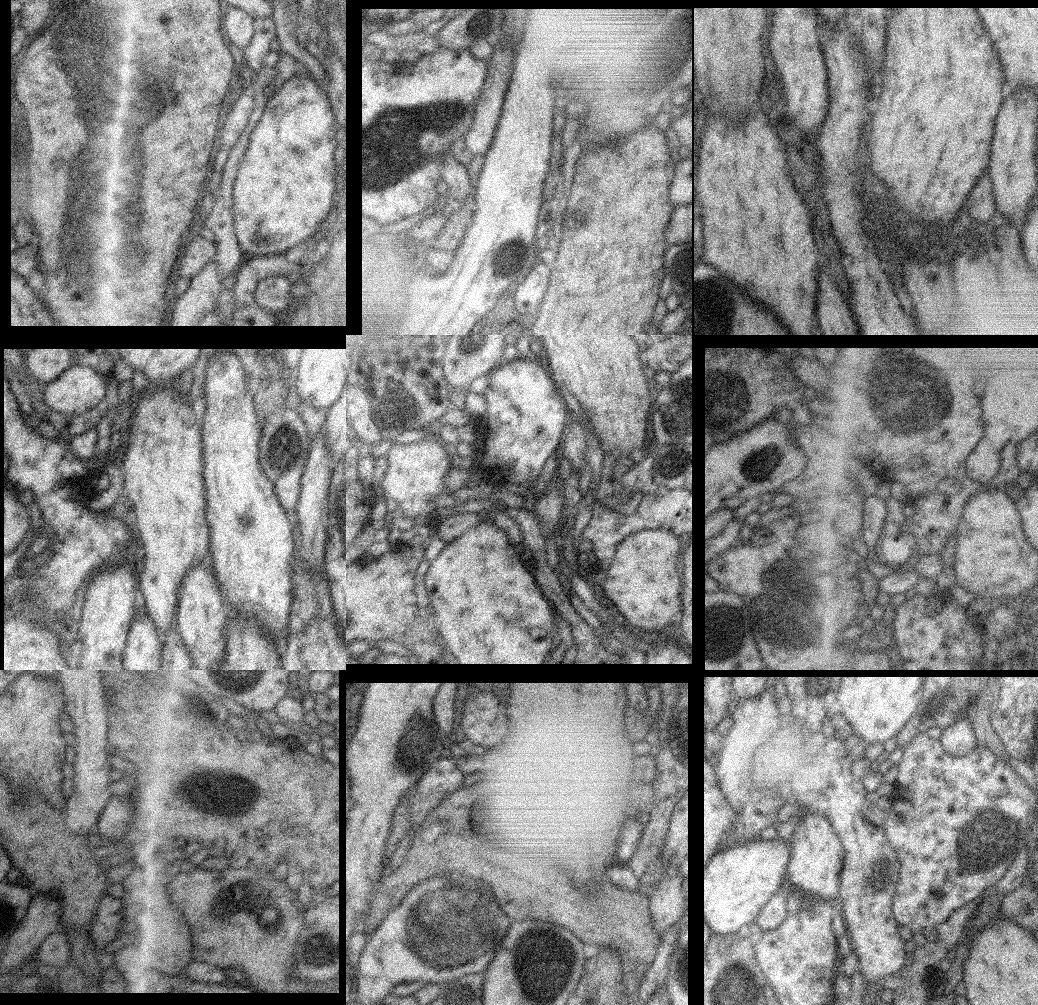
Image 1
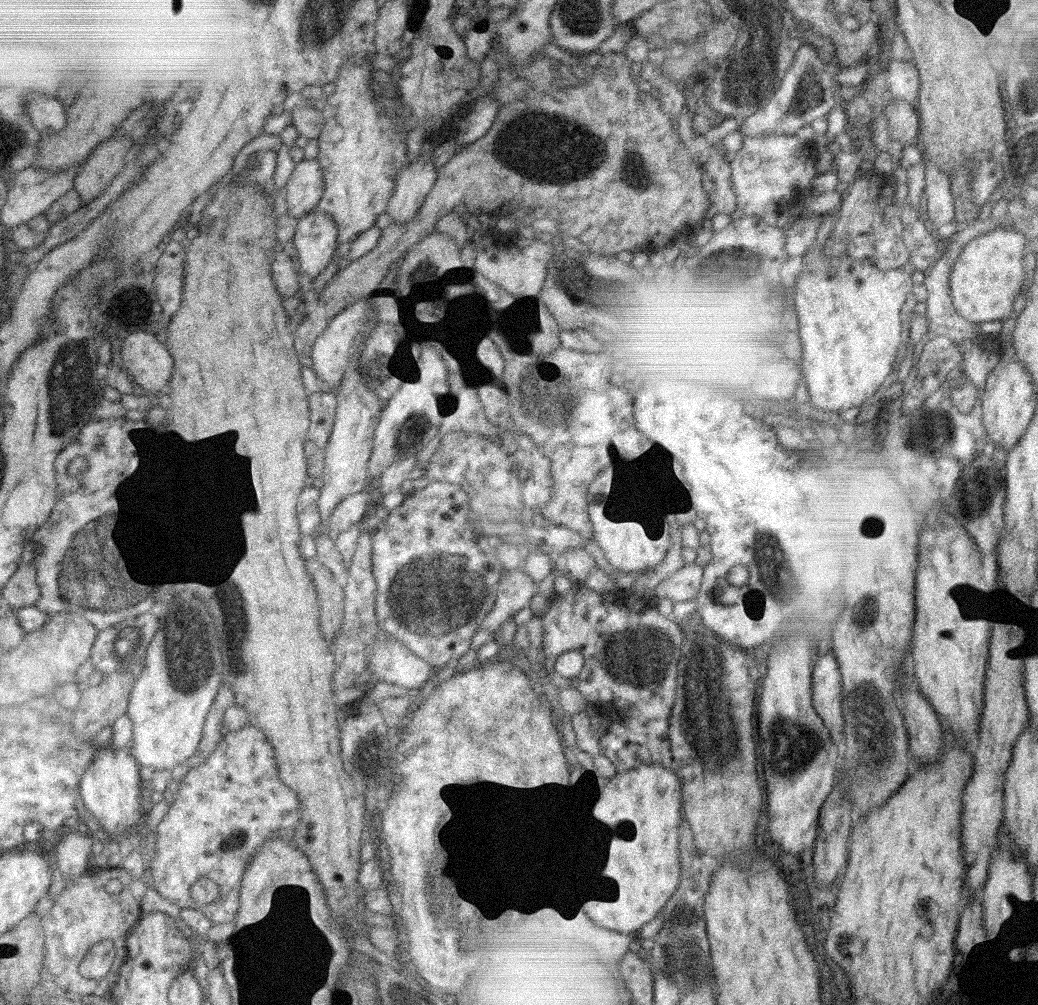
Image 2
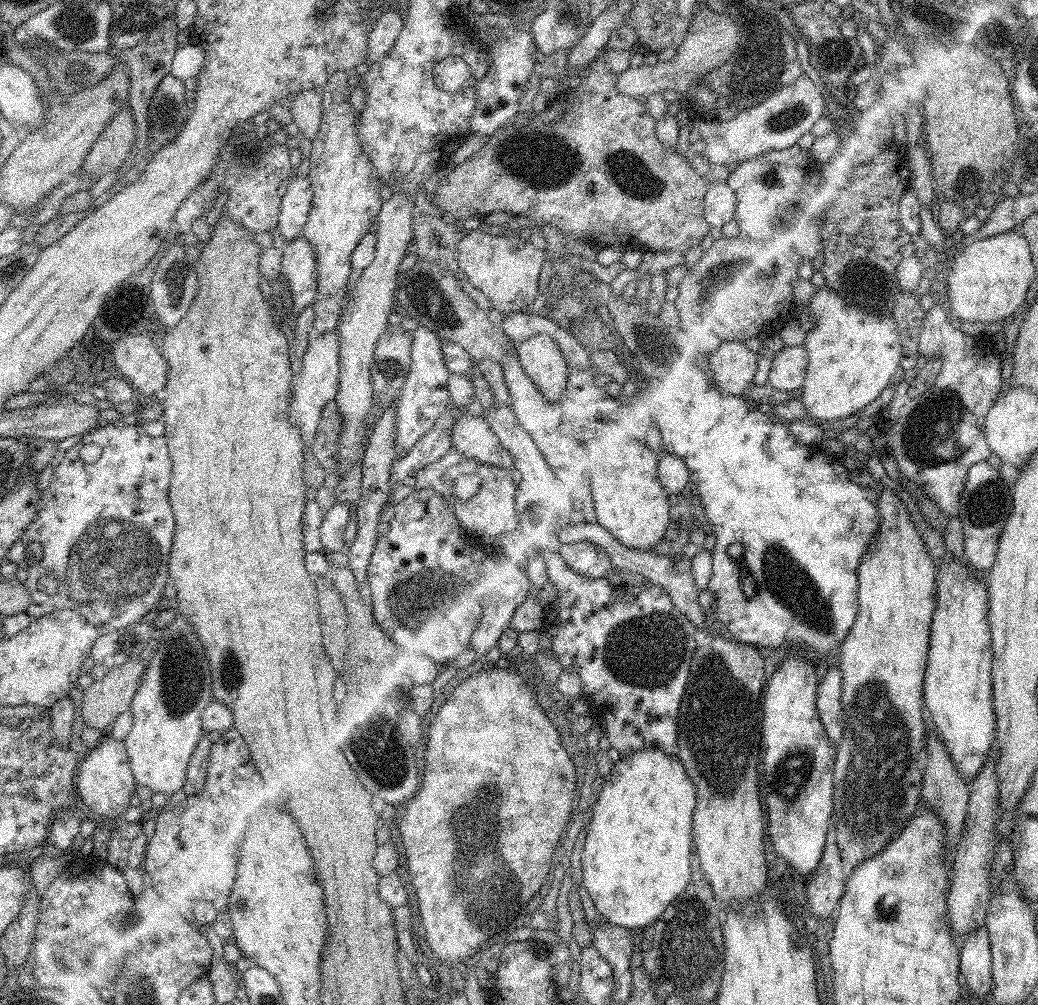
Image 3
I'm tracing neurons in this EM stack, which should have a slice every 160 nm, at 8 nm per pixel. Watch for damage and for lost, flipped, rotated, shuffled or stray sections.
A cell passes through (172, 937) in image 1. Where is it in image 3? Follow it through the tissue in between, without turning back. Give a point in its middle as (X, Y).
(538, 355)

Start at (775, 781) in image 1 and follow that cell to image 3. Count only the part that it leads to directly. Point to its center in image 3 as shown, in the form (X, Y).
(104, 700)

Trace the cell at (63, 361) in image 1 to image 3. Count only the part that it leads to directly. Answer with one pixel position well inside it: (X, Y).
(734, 366)

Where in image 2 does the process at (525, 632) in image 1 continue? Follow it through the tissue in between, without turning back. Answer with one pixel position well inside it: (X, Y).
(848, 314)

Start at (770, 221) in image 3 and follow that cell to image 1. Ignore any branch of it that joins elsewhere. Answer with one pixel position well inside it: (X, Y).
(414, 472)

